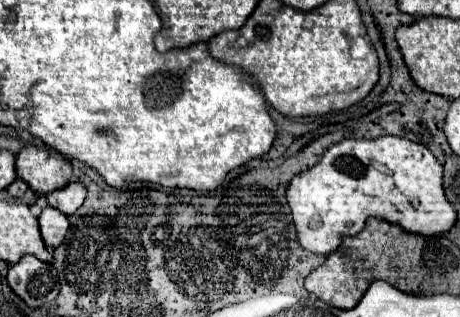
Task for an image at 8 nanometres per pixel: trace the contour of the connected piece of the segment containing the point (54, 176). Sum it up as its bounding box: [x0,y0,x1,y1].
[16,144,72,194]

